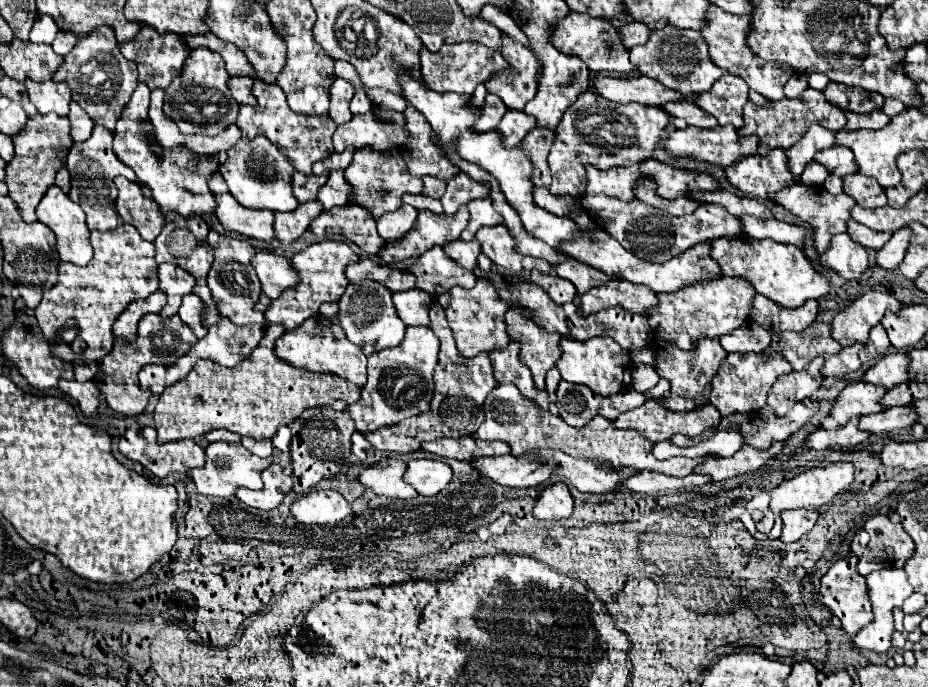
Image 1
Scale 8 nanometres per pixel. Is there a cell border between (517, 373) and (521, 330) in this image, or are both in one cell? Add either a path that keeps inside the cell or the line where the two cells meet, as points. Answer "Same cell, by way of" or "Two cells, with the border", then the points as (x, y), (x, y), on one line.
Two cells, with the border (510, 339), (518, 340), (521, 343), (521, 349), (518, 359), (531, 371), (535, 388), (538, 391), (545, 390)

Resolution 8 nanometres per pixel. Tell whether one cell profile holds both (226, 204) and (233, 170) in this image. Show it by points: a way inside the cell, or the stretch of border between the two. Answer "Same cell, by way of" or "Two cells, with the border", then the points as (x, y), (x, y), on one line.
Two cells, with the border (218, 173), (221, 173), (221, 176), (225, 179), (229, 192), (235, 197), (235, 200), (240, 202), (245, 208), (269, 209), (275, 212)

